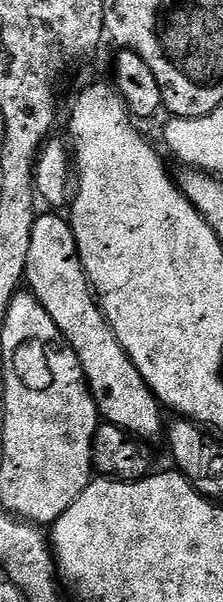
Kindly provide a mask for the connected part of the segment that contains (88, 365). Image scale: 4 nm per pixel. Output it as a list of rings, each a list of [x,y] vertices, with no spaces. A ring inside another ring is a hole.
[[[40,214],[33,225],[33,238],[29,244],[26,286],[37,302],[43,306],[45,313],[53,317],[57,329],[65,341],[77,353],[81,369],[91,388],[91,396],[97,405],[100,416],[106,422],[117,425],[122,431],[130,431],[140,440],[155,439],[164,434],[164,408],[154,391],[145,385],[144,372],[129,361],[125,349],[117,341],[113,329],[108,325],[103,310],[99,308],[87,274],[81,265],[77,241],[73,229],[62,214]]]

